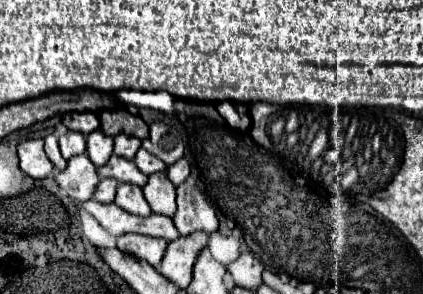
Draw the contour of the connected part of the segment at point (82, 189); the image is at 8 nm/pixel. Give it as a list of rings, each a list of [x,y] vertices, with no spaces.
[[[87,154],[73,156],[67,164],[67,168],[57,176],[57,184],[67,190],[67,194],[73,200],[91,200],[95,194],[95,188],[99,184],[97,168],[89,160]]]

